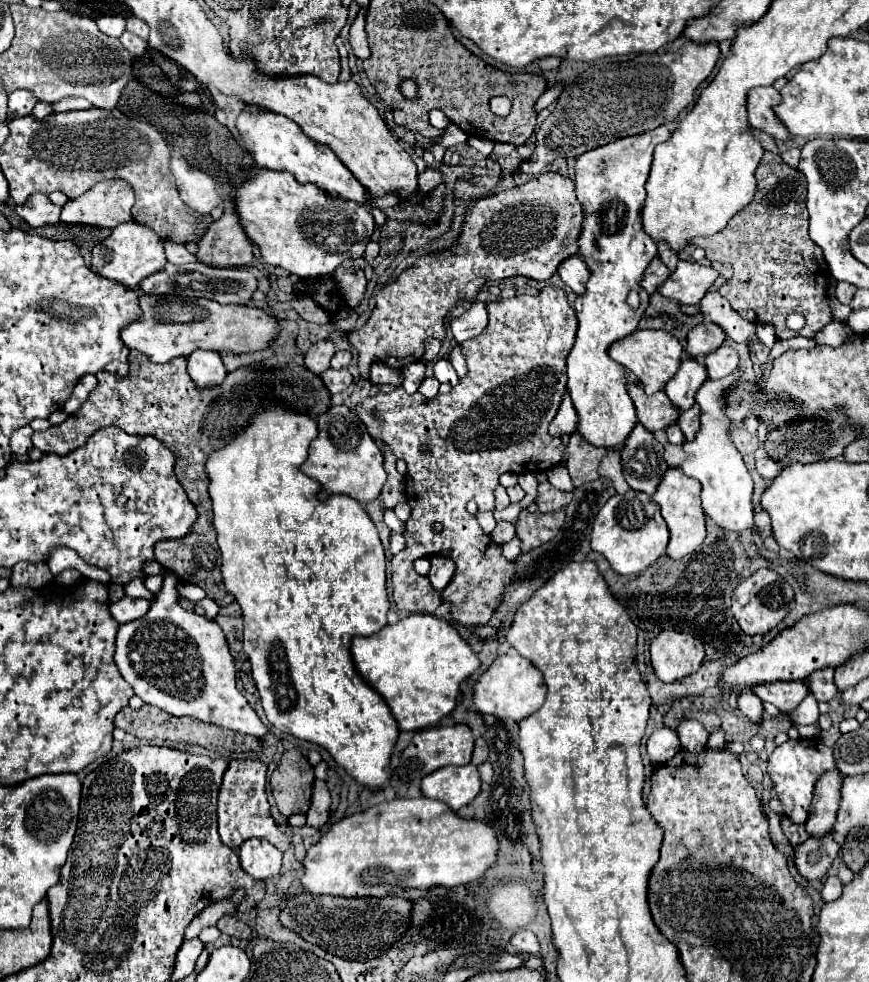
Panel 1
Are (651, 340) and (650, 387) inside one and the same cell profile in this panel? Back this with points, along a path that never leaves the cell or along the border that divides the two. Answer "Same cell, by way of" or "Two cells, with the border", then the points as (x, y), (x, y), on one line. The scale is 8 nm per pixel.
Same cell, by way of (661, 365)

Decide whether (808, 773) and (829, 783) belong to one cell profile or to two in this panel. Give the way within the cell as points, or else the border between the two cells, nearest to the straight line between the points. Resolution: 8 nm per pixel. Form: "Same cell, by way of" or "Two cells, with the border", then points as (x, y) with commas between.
Two cells, with the border (805, 824), (808, 819), (808, 810), (811, 808), (817, 781), (826, 772), (836, 768)

